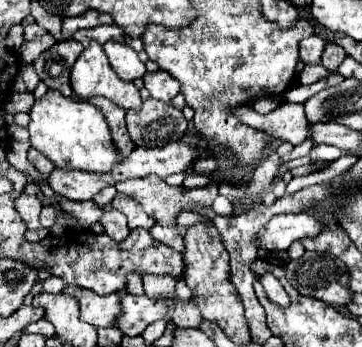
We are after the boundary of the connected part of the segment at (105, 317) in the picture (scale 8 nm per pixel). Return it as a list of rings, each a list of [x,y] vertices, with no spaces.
[[[65,286],[63,288],[65,294],[73,296],[79,306],[81,306],[81,320],[105,328],[111,322],[117,320],[117,316],[121,314],[119,308],[119,300],[121,294],[107,294],[107,296],[99,296],[95,292],[89,292],[85,288],[77,288],[77,286]]]

